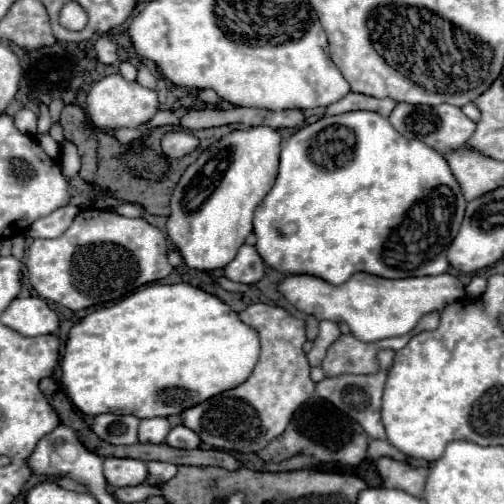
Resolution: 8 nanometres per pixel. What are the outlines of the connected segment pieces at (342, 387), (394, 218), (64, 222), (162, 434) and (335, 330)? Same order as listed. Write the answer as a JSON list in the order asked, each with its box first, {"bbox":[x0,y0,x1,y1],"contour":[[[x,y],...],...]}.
[{"bbox":[315,350,395,440],"contour":[[[381,350],[379,354],[379,362],[381,362],[381,370],[377,374],[369,374],[369,376],[357,376],[357,374],[339,374],[339,376],[329,376],[323,378],[315,392],[317,396],[333,402],[339,410],[343,410],[345,414],[349,414],[353,420],[357,420],[363,430],[377,440],[385,440],[385,426],[381,422],[381,396],[383,396],[383,388],[385,388],[385,378],[387,378],[387,370],[393,366],[393,356],[395,352],[387,352]]]},{"bbox":[253,110,465,284],"contour":[[[357,110],[357,112],[345,112],[339,116],[327,116],[313,124],[303,126],[299,132],[289,136],[283,142],[281,148],[281,164],[279,164],[279,176],[265,196],[265,200],[257,206],[255,218],[253,218],[253,232],[257,236],[257,252],[261,258],[271,266],[277,268],[283,274],[313,274],[319,278],[325,278],[333,284],[347,282],[355,272],[369,272],[383,278],[409,278],[409,276],[429,276],[429,274],[443,274],[449,270],[447,262],[447,248],[449,242],[457,236],[457,230],[461,226],[461,218],[465,214],[465,198],[461,194],[461,188],[457,186],[457,180],[453,178],[449,164],[445,158],[435,152],[433,148],[425,146],[421,140],[407,140],[401,136],[387,118]]]},{"bbox":[27,204,79,238],"contour":[[[67,204],[55,212],[51,212],[49,216],[39,218],[37,222],[33,222],[27,230],[27,234],[31,238],[59,238],[73,222],[73,218],[79,214],[79,206]]]},{"bbox":[139,418,171,444],"contour":[[[147,418],[141,420],[139,424],[139,442],[149,442],[149,444],[163,444],[171,426],[167,418]]]},{"bbox":[307,320,341,356],"contour":[[[323,320],[321,326],[319,326],[319,336],[315,338],[313,348],[311,348],[311,352],[309,352],[307,356],[323,356],[323,352],[325,352],[325,350],[327,350],[339,336],[341,336],[339,326],[337,326],[335,322],[327,322],[327,320]]]}]

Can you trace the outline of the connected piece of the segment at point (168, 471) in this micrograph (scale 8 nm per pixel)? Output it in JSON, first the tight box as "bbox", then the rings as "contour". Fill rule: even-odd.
{"bbox":[147,462,177,486],"contour":[[[147,462],[147,468],[149,468],[147,482],[151,486],[161,486],[161,484],[169,482],[177,472],[177,466],[175,464],[167,464],[167,462]]]}

